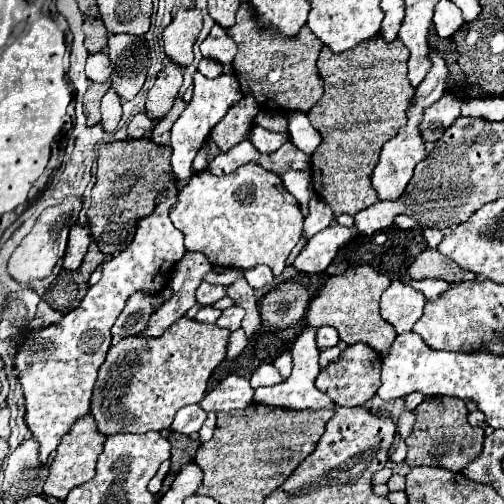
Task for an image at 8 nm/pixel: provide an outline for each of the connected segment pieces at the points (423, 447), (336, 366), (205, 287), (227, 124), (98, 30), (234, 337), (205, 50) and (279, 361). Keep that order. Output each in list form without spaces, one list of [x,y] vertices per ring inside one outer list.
[[[436,396],[418,404],[414,408],[414,414],[416,422],[412,426],[412,434],[406,438],[408,454],[404,460],[410,468],[436,466],[446,468],[450,472],[460,472],[468,462],[472,462],[472,458],[476,458],[482,452],[484,430],[480,426],[468,424],[468,408],[464,400],[450,396]]]
[[[352,344],[342,350],[336,362],[320,370],[316,386],[338,406],[346,408],[364,406],[370,398],[374,398],[374,394],[380,388],[380,366],[382,366],[382,356],[376,350],[372,350],[366,344]]]
[[[202,282],[196,290],[196,302],[200,306],[214,306],[224,296],[226,296],[224,286],[214,286],[214,284],[206,284],[206,282]]]
[[[244,96],[228,114],[214,126],[210,138],[216,142],[220,152],[228,152],[232,146],[246,140],[246,134],[252,130],[252,122],[260,112],[254,96]]]
[[[84,18],[84,34],[86,34],[86,48],[90,54],[102,52],[106,48],[108,30],[100,18]]]
[[[242,328],[231,331],[228,340],[226,358],[228,360],[236,359],[243,352],[244,348],[248,345],[248,340],[249,339]]]
[[[214,24],[214,28],[210,30],[208,38],[200,44],[200,50],[204,54],[204,58],[216,60],[220,64],[230,64],[236,56],[236,42],[232,42],[232,38],[226,34],[226,30],[218,24]]]
[[[284,352],[280,358],[276,358],[276,360],[274,360],[274,366],[278,368],[278,372],[280,372],[284,378],[288,378],[288,374],[290,374],[290,370],[292,370],[290,352]]]

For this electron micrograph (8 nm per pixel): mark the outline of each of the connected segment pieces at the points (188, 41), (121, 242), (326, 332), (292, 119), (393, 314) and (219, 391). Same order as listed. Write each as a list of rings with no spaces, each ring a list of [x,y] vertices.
[[[180,6],[170,26],[164,30],[164,50],[172,62],[188,66],[194,60],[192,46],[202,30],[202,12],[198,8]]]
[[[150,138],[100,146],[98,174],[92,188],[92,204],[88,208],[88,226],[102,254],[122,252],[134,238],[136,222],[154,210],[156,198],[166,190],[168,182],[174,180],[170,170],[170,154],[170,146],[156,146]]]
[[[322,326],[322,328],[318,328],[318,332],[316,332],[316,344],[318,344],[318,348],[320,350],[324,350],[324,348],[332,348],[332,346],[336,346],[340,342],[340,338],[338,338],[338,334],[336,334],[336,330],[330,326]]]
[[[290,110],[286,118],[288,118],[288,134],[292,136],[292,144],[302,152],[312,154],[320,144],[320,132],[312,128],[308,116],[300,110]]]
[[[394,280],[390,288],[382,294],[380,302],[380,316],[394,326],[396,334],[410,332],[414,322],[420,320],[424,312],[426,298],[416,288]]]
[[[228,376],[224,378],[216,390],[212,390],[202,402],[200,406],[206,412],[228,412],[228,410],[244,410],[246,406],[252,404],[252,396],[254,396],[254,388],[250,386],[250,382],[242,376]]]

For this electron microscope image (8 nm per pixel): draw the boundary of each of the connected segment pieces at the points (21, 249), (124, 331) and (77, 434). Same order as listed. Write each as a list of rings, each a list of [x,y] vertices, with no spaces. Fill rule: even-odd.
[[[70,196],[66,200],[62,200],[60,204],[56,206],[50,206],[46,208],[34,228],[30,230],[30,234],[20,242],[20,246],[12,252],[10,260],[8,260],[8,272],[14,280],[22,282],[22,284],[28,284],[32,280],[40,280],[40,278],[46,278],[54,264],[64,256],[64,250],[66,250],[66,240],[68,240],[68,232],[72,228],[72,222],[78,224],[78,212],[82,210],[82,198],[80,196]]]
[[[132,294],[128,298],[124,312],[118,316],[116,324],[112,326],[112,338],[120,340],[132,334],[140,334],[144,330],[148,318],[152,316],[152,310],[162,304],[162,294]]]
[[[86,414],[86,416],[78,418],[74,422],[74,426],[70,428],[70,432],[62,438],[62,442],[60,442],[60,446],[56,450],[56,458],[50,464],[50,474],[48,474],[48,480],[44,484],[44,494],[66,500],[66,496],[68,496],[68,492],[72,488],[82,486],[88,480],[92,480],[96,460],[98,460],[98,456],[100,456],[100,452],[104,448],[104,442],[106,442],[106,436],[98,432],[98,426],[96,426],[96,420],[94,420],[92,414]]]

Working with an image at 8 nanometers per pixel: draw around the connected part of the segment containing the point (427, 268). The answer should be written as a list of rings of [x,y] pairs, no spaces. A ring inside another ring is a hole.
[[[428,248],[422,254],[418,254],[418,258],[412,262],[408,274],[414,280],[422,280],[422,278],[438,278],[438,280],[446,280],[446,282],[476,280],[476,274],[456,266],[456,262],[452,262],[448,256],[440,254],[434,248]]]

